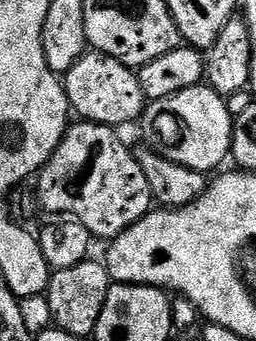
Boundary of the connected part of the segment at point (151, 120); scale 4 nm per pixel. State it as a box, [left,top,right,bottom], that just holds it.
[142,84,233,173]

